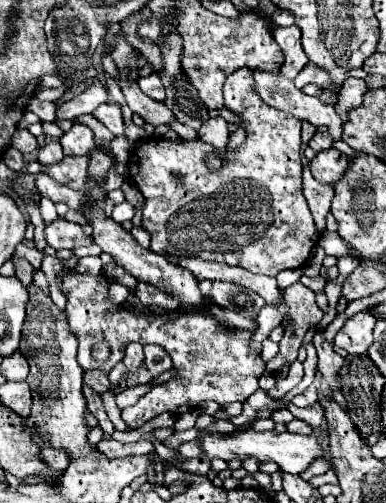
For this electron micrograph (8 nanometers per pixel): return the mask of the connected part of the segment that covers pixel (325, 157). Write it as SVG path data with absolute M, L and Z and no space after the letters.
M330 148L324 152L318 152L316 158L310 162L312 176L322 184L336 184L346 174L346 168L350 166L350 160L346 154Z

